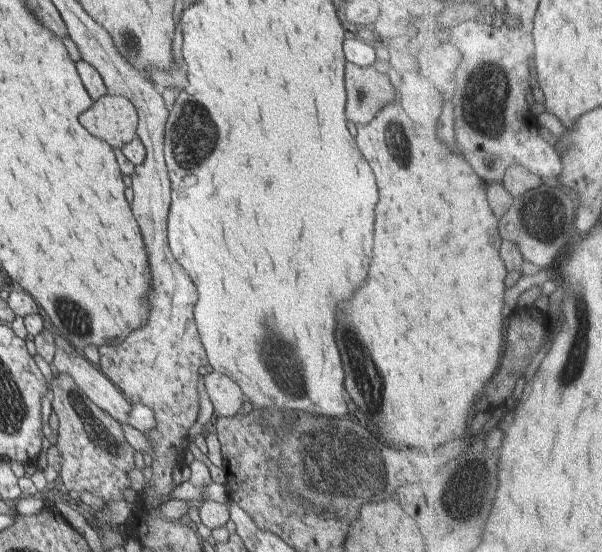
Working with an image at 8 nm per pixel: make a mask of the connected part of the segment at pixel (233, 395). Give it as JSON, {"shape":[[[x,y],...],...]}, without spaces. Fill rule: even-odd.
{"shape":[[[214,371],[205,377],[205,390],[213,404],[214,419],[236,416],[247,398],[229,376]]]}

